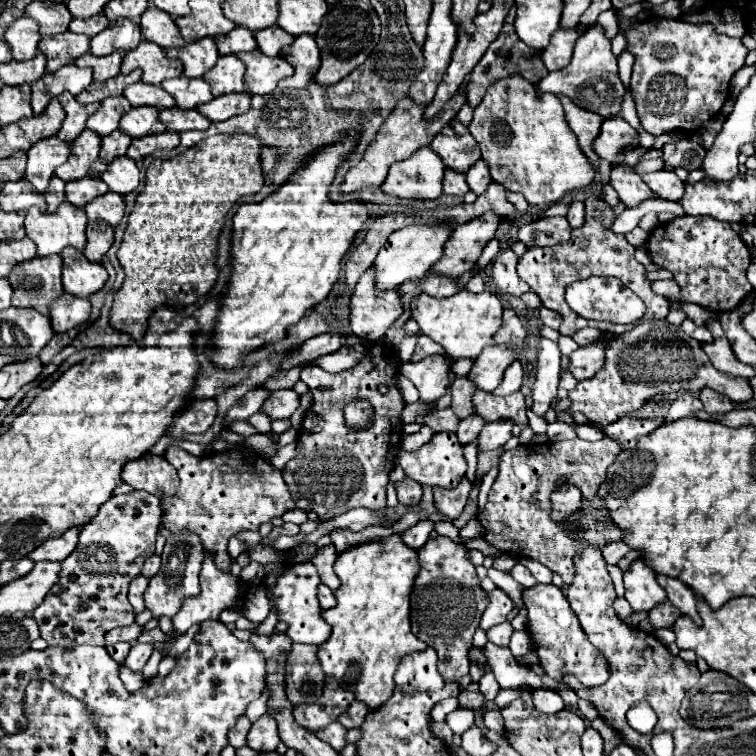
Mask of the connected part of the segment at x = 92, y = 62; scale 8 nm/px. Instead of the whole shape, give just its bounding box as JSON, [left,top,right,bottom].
[74,52,122,82]

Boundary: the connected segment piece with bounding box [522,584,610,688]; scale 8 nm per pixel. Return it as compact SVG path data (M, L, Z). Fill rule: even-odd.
M536 584L528 590L524 590L524 604L528 608L528 632L534 642L534 650L540 656L540 664L544 672L560 680L566 674L574 674L586 688L602 686L608 680L608 662L600 654L600 650L590 644L588 636L584 636L584 630L580 628L580 622L576 620L576 614L572 612L564 592L556 588L554 584Z

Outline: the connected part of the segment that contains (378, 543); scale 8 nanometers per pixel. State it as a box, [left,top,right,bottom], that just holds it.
[318,532,426,710]

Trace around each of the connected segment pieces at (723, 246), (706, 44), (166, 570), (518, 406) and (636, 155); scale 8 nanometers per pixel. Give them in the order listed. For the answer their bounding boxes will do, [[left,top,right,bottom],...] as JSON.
[[646,216,752,312],[626,18,748,134],[144,534,202,620],[472,390,528,426],[610,144,652,208]]

